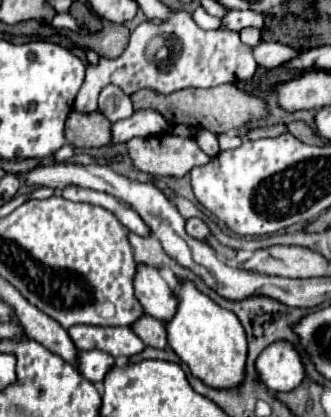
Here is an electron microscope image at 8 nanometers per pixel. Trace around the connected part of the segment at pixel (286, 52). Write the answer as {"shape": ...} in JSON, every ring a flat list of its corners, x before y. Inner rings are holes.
{"shape":[[262,42,256,48,252,48,252,54,260,66,276,68,282,64,282,58,290,58,290,54,298,54,298,52,278,42]]}

